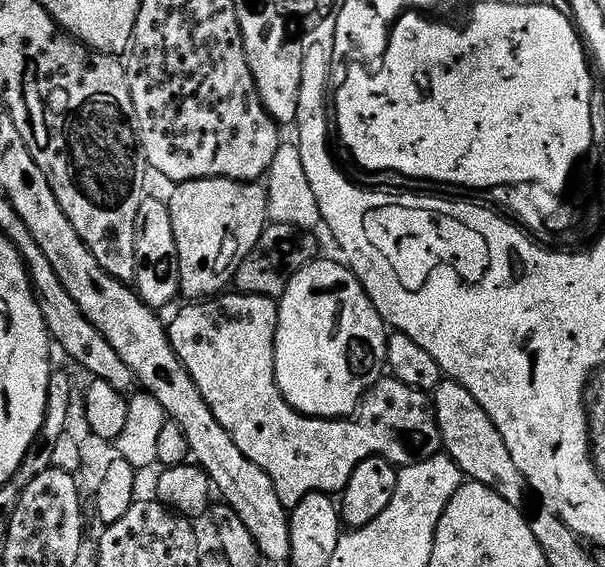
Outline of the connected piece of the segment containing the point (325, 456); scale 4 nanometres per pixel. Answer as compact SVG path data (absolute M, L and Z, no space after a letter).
M230 292L201 303L186 303L168 321L171 345L220 426L228 431L244 456L262 468L268 479L272 479L276 495L280 495L280 503L285 509L293 511L309 493L341 494L348 479L352 479L352 471L356 471L356 467L369 457L383 457L395 467L401 467L415 465L443 452L442 436L431 398L419 389L400 383L393 375L379 379L362 398L357 413L349 419L308 417L296 412L284 399L278 380L274 378L278 301L273 297Z

